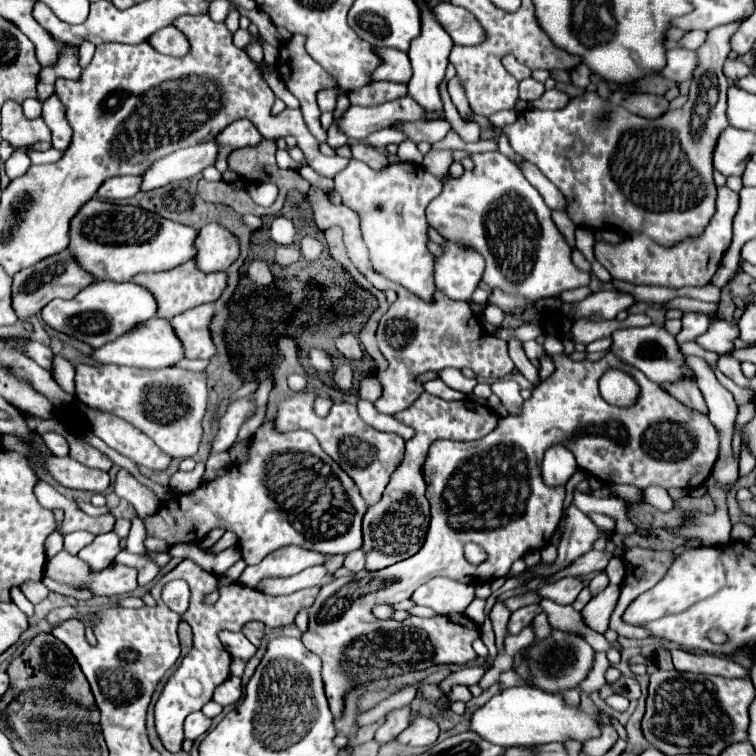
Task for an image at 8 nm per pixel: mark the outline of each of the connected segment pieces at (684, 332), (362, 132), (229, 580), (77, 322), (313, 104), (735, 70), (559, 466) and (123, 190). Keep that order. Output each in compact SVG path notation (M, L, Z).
M687 312L683 316L683 328L677 334L677 342L683 344L687 340L695 340L701 334L705 334L707 328L709 328L709 324L711 324L711 318L713 316L715 314L693 314L693 312Z
M401 96L391 102L375 106L351 106L339 120L339 128L353 140L363 142L369 134L391 128L397 122L417 122L423 120L423 108L411 100L411 96Z
M243 559L239 560L239 562L235 562L233 566L231 566L221 578L219 578L219 586L223 586L223 584L233 584L233 582L237 582L237 578L239 578L239 574L245 570L245 566L247 564Z
M97 282L81 290L73 300L51 300L43 310L43 320L81 342L87 342L93 348L101 348L103 344L117 340L135 324L145 322L157 314L157 304L147 288L133 282Z
M295 34L289 42L283 42L279 46L279 60L277 60L277 72L281 74L283 82L287 84L287 88L299 98L301 102L301 112L303 112L303 118L307 122L307 128L311 130L311 134L319 140L319 142L325 142L327 138L327 132L321 128L321 122L319 122L319 116L321 116L321 110L317 106L317 92L323 90L323 88L335 88L337 82L333 76L329 76L305 50L305 44L303 44L303 36Z
M737 58L737 60L725 60L723 72L725 72L727 78L731 78L731 80L739 80L739 78L743 78L743 76L749 74L749 68Z
M553 446L543 458L543 482L547 486L565 486L577 472L577 462L563 446Z
M119 176L107 180L107 184L101 184L97 190L97 196L101 200L125 200L139 192L141 176Z

